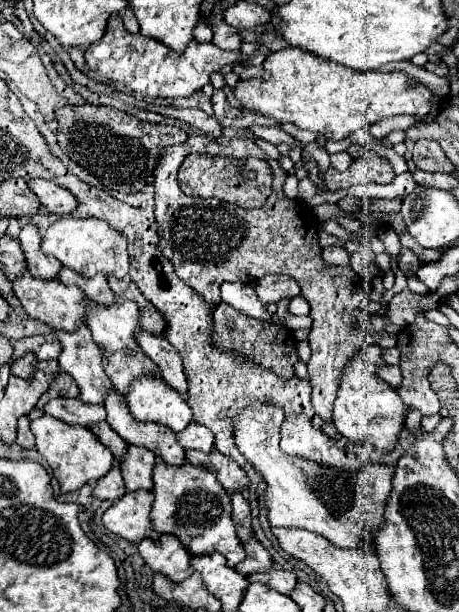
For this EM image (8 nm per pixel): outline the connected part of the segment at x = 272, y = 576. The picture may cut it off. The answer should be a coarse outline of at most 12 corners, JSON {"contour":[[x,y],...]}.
{"contour":[[282,568],[266,574],[248,576],[280,594],[290,596],[296,588],[296,576]]}

